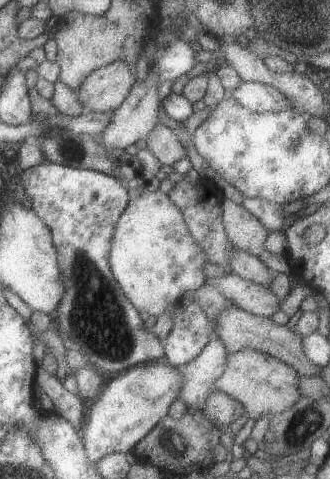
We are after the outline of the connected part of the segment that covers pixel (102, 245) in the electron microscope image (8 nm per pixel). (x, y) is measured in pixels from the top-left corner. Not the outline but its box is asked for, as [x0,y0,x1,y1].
[18,163,163,373]

